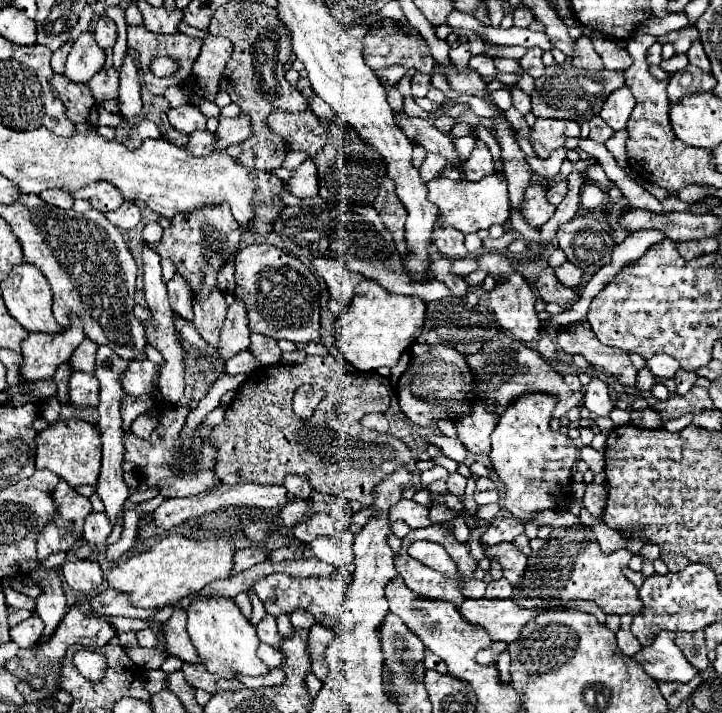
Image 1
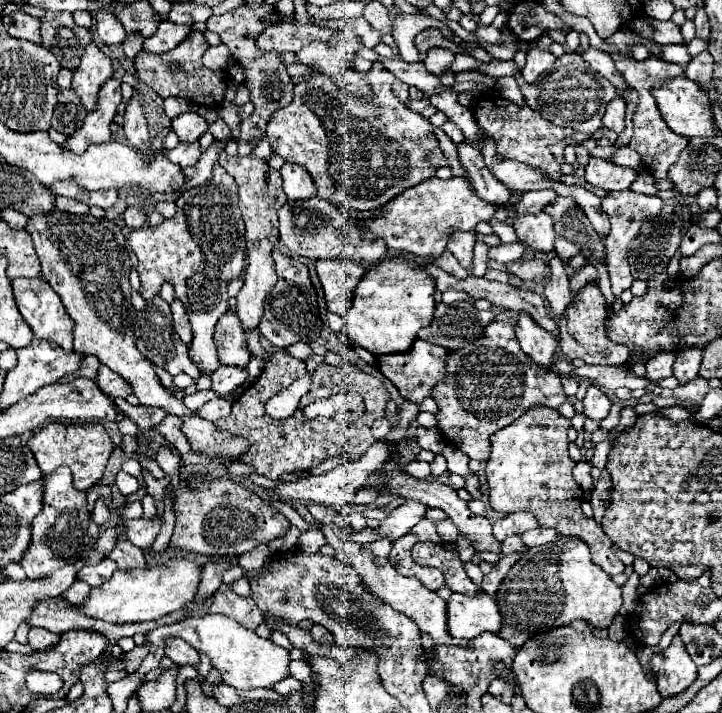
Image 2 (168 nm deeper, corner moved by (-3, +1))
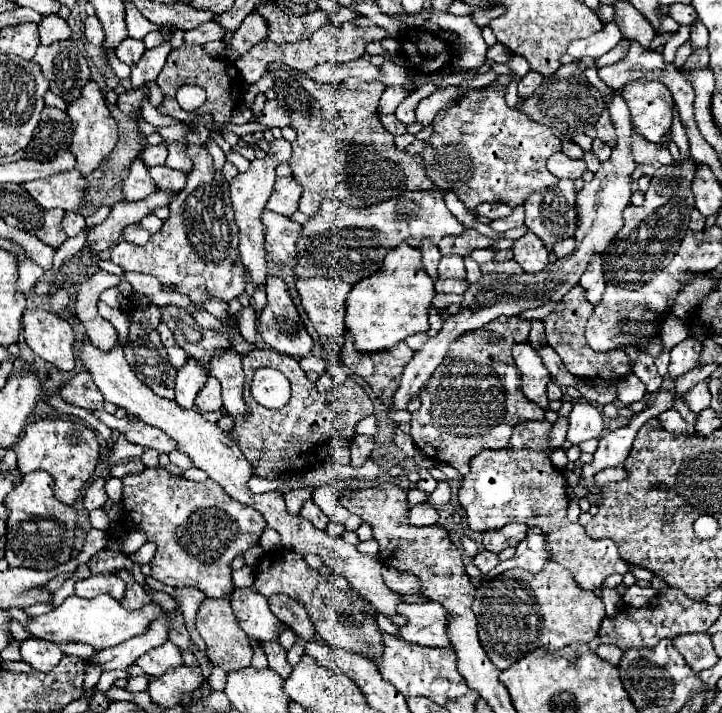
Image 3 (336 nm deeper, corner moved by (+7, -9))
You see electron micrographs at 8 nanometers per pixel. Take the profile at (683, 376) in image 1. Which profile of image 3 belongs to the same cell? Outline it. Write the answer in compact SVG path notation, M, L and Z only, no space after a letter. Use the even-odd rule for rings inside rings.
M688 336L684 342L676 344L670 350L670 366L668 366L668 378L676 380L678 376L690 372L690 368L696 368L700 362L700 350L702 350L702 342L698 338Z

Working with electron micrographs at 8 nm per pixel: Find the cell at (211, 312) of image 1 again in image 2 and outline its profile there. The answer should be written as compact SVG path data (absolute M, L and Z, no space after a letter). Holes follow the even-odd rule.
M230 310L220 318L214 328L214 344L218 348L220 364L246 368L250 362L250 350L246 346L246 334L240 326L238 316Z

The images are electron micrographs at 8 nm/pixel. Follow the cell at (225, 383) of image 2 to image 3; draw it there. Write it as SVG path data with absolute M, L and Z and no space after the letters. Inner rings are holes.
M214 376L208 378L206 386L196 396L196 406L200 410L220 410L222 408L222 396L220 396L220 384Z

